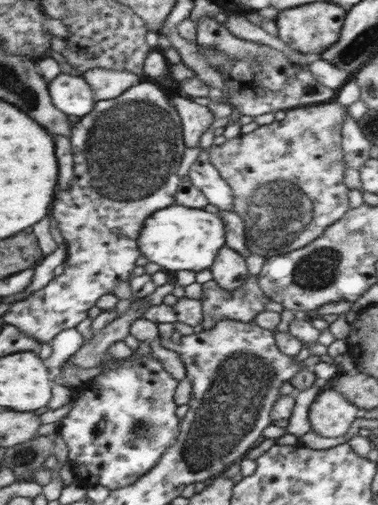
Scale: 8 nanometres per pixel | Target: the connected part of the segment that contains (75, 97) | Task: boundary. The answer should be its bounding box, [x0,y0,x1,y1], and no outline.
[48,73,97,117]

